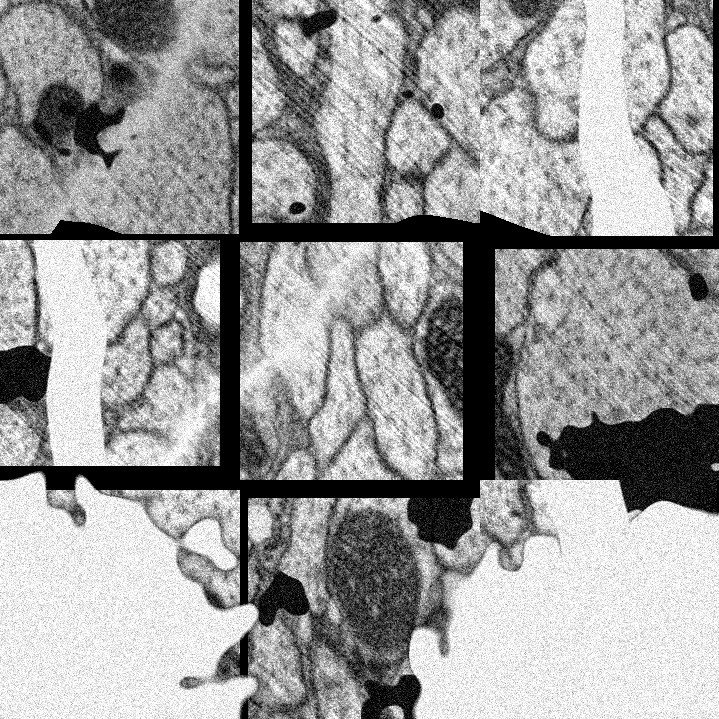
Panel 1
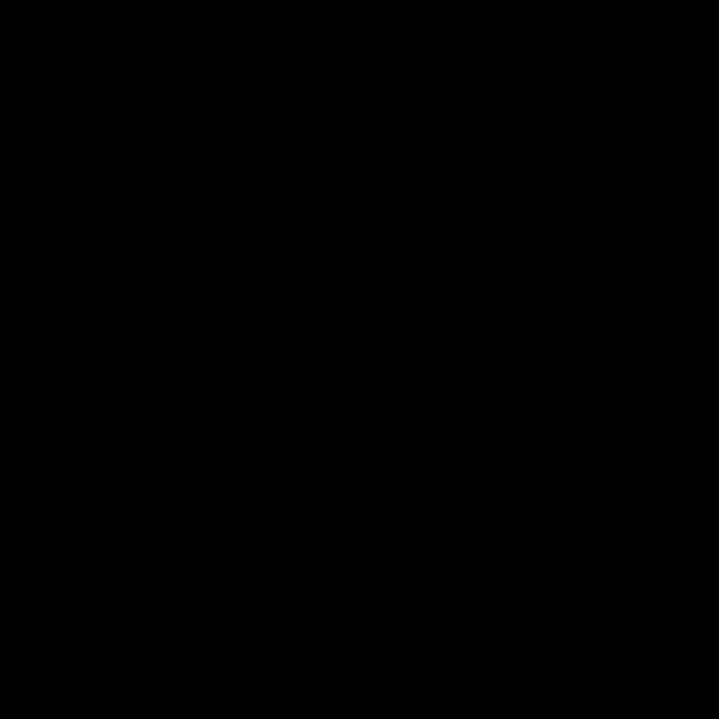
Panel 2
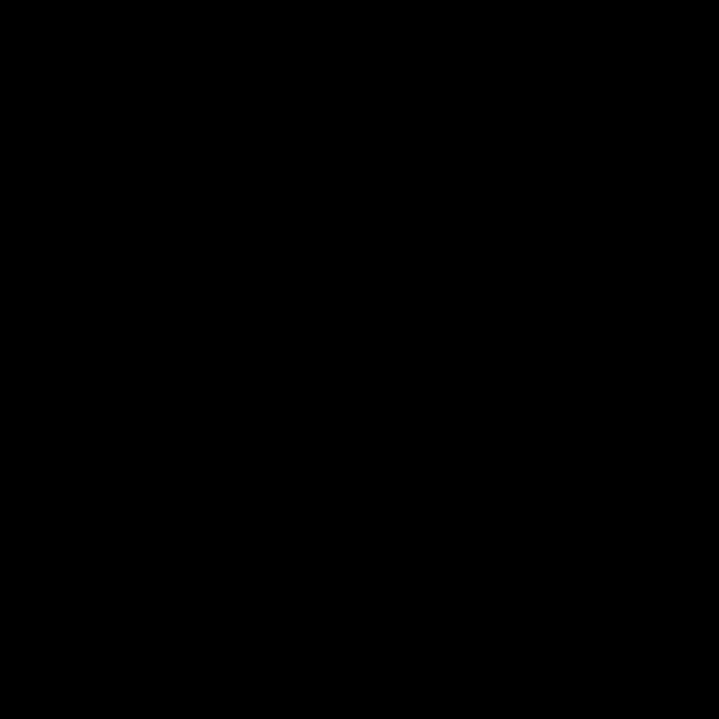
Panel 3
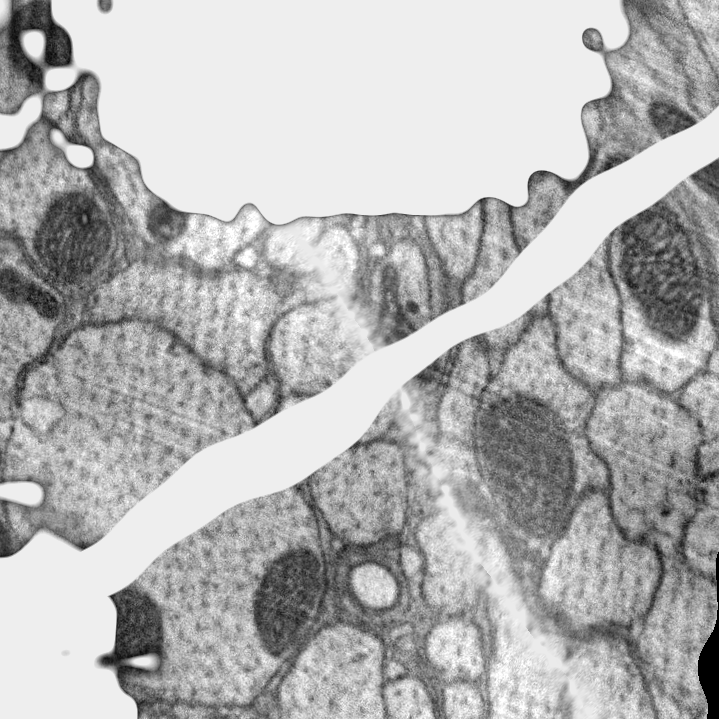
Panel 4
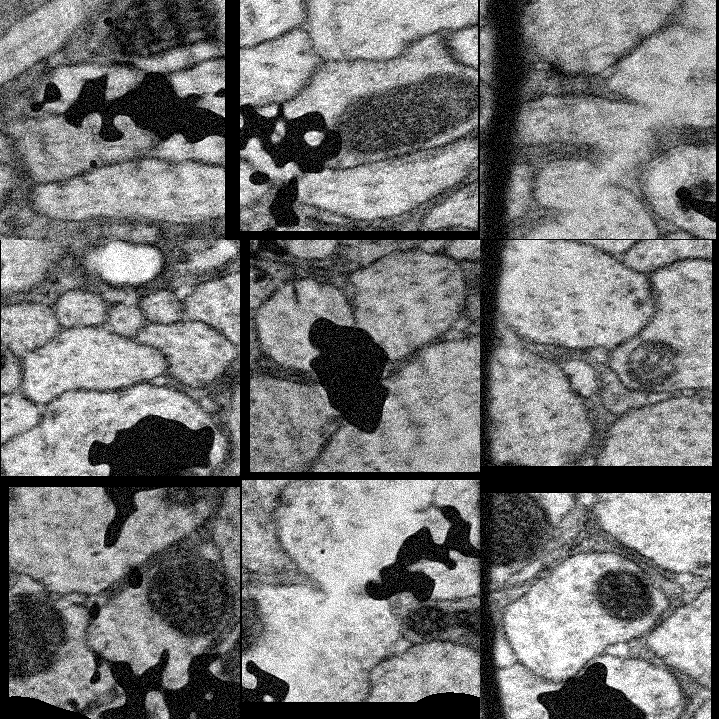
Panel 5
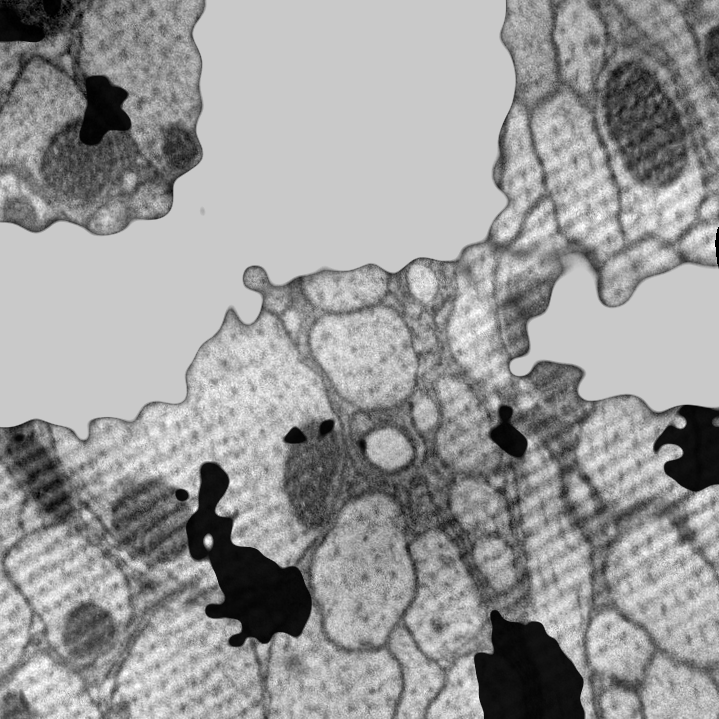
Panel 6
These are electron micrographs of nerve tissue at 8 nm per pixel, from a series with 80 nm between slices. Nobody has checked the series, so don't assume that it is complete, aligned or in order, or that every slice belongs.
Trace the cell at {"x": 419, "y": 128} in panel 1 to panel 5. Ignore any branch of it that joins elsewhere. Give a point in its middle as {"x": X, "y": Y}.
{"x": 661, "y": 73}

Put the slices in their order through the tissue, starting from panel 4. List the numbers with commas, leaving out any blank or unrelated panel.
4, 1, 6, 5

